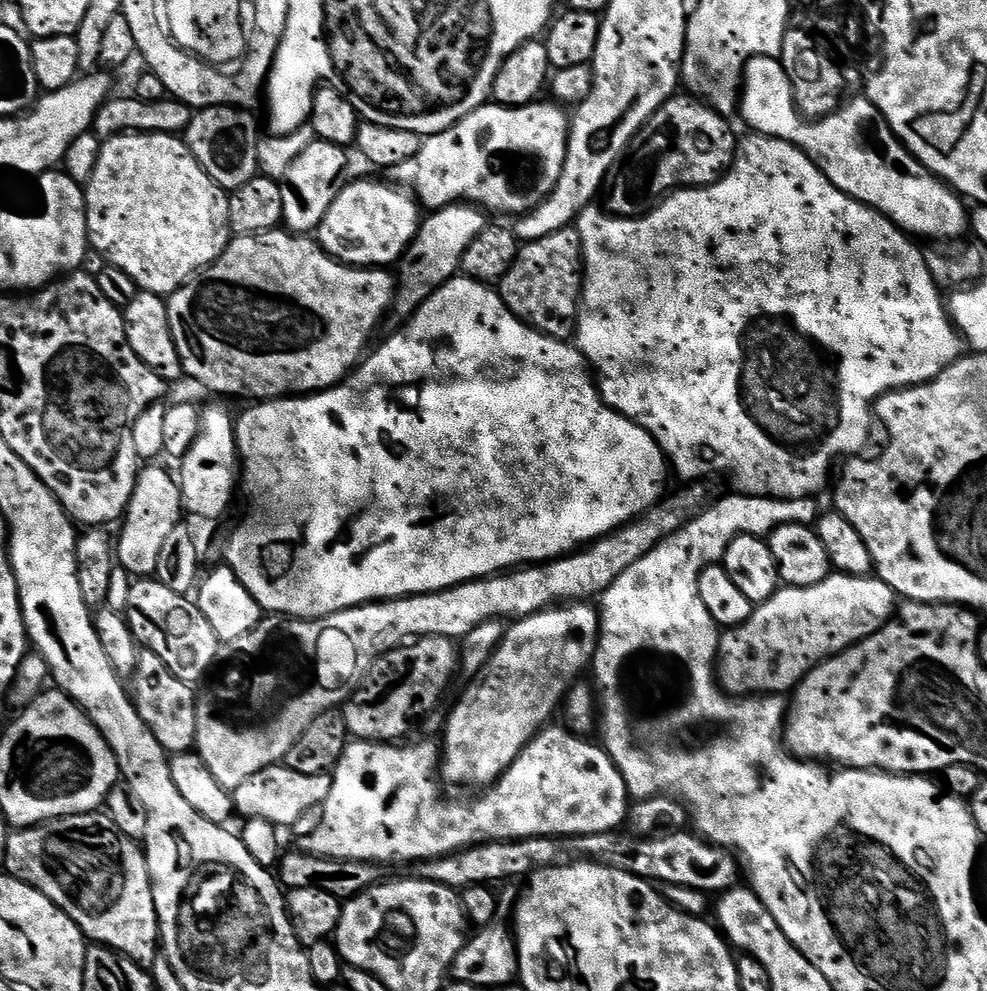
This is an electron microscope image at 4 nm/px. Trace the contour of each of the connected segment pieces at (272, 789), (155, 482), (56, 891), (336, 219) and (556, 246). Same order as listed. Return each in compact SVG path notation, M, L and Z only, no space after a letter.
M287 763L272 764L268 768L258 770L258 774L246 778L242 786L234 789L234 808L241 812L244 820L262 818L277 826L290 826L298 822L298 818L310 806L323 804L324 799L330 794L332 785L331 775L322 774L298 774L298 770L290 770Z
M158 464L145 465L138 473L135 491L124 515L124 530L116 546L119 565L134 578L150 578L158 570L158 559L170 534L182 522L184 516L181 490L177 479Z
M107 811L63 816L32 828L13 831L9 835L2 864L7 875L33 884L39 892L46 894L46 898L63 910L93 945L113 948L121 956L128 956L141 968L147 969L151 969L152 963L161 955L160 923L143 847L122 834Z
M353 179L345 185L314 232L326 254L354 268L392 266L404 255L421 226L422 208L411 191L383 183Z
M569 226L550 234L541 240L527 241L517 251L516 260L510 270L498 285L500 296L506 306L520 321L536 332L546 334L555 340L571 341L576 335L576 321L580 314L580 302L584 287L584 274L582 271L582 253L580 250L580 236L575 227Z

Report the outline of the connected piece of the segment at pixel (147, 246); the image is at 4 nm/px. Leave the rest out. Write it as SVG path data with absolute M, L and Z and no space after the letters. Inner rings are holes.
M133 132L111 136L109 140L101 143L98 166L94 166L94 174L88 179L84 193L84 207L88 209L88 242L95 251L104 255L105 261L111 267L130 274L137 289L167 298L183 284L187 284L196 273L213 264L228 249L228 241L232 236L229 199L229 193L219 188L214 178L210 178L210 174L206 174L204 167L193 158L187 143L179 135L168 135L165 132Z

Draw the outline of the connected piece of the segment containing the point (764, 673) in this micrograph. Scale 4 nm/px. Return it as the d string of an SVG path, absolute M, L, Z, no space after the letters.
M833 574L818 582L818 586L781 586L765 604L755 605L747 622L737 628L727 629L726 643L718 659L718 683L731 697L791 693L817 664L882 630L890 623L897 608L898 597L895 590L872 574Z

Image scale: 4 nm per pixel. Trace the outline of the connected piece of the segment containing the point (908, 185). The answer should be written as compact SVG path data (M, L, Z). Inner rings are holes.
M755 56L744 67L744 78L742 81L742 95L740 98L739 111L744 112L744 120L749 124L753 133L761 136L769 136L770 138L778 138L779 140L785 140L790 142L796 148L800 148L810 157L815 164L817 164L822 170L822 174L826 174L826 178L830 178L830 182L834 182L834 186L838 186L838 190L842 190L848 196L853 196L858 202L868 205L868 207L875 210L875 212L881 212L883 216L887 216L897 228L911 234L913 237L921 238L920 236L929 236L932 240L956 240L960 235L967 233L970 228L970 212L969 209L964 209L965 201L961 199L959 195L953 189L949 188L940 177L935 176L932 171L926 166L922 166L922 162L918 162L916 157L908 151L908 148L904 143L899 140L898 137L892 133L891 126L886 122L886 118L878 111L877 108L872 105L872 101L867 98L861 98L861 100L855 100L855 98L849 99L847 103L836 109L830 115L823 118L805 118L800 115L800 111L796 108L794 102L794 90L792 89L792 83L790 78L786 74L784 65L780 63L779 59L774 56Z

